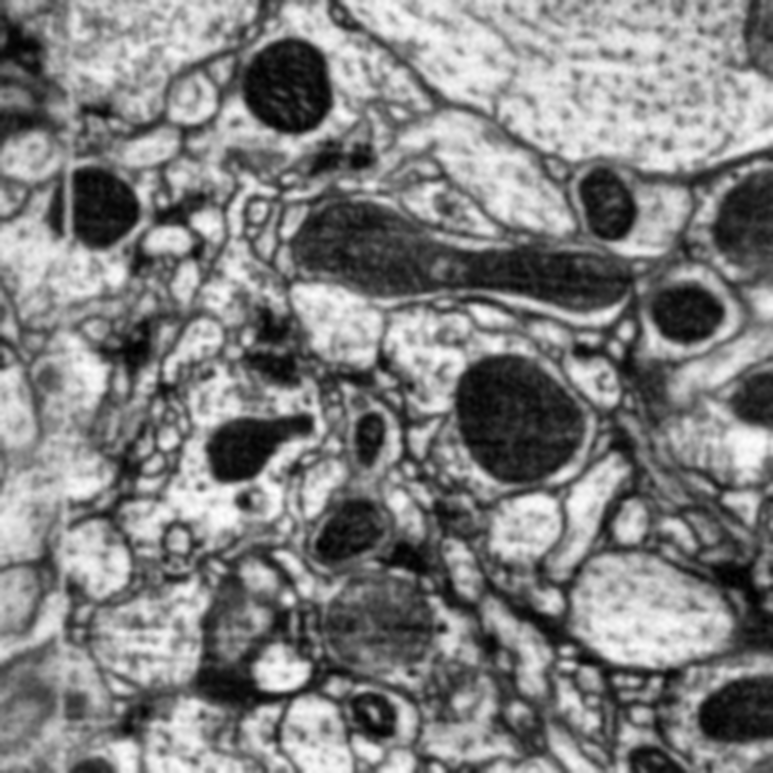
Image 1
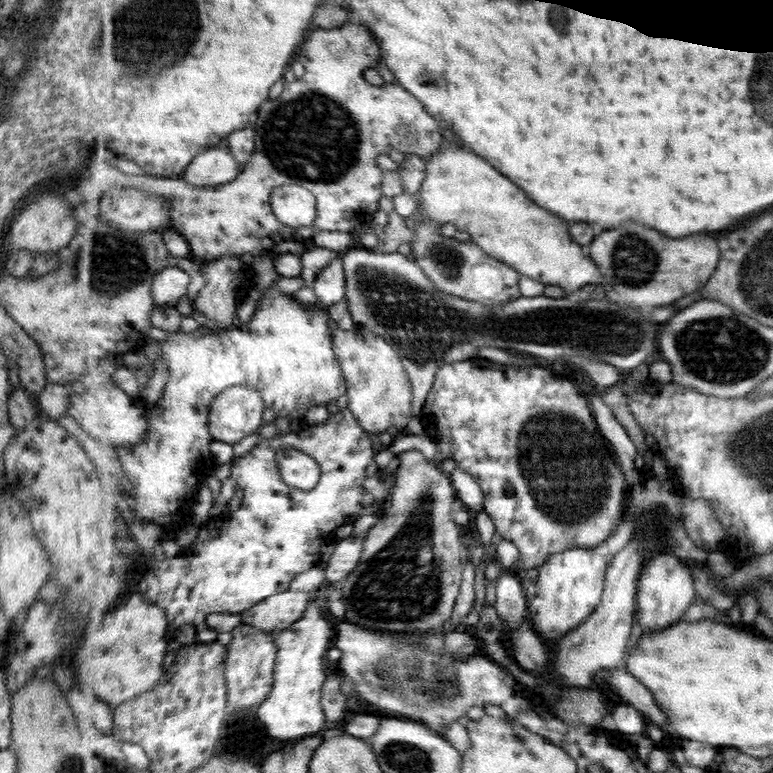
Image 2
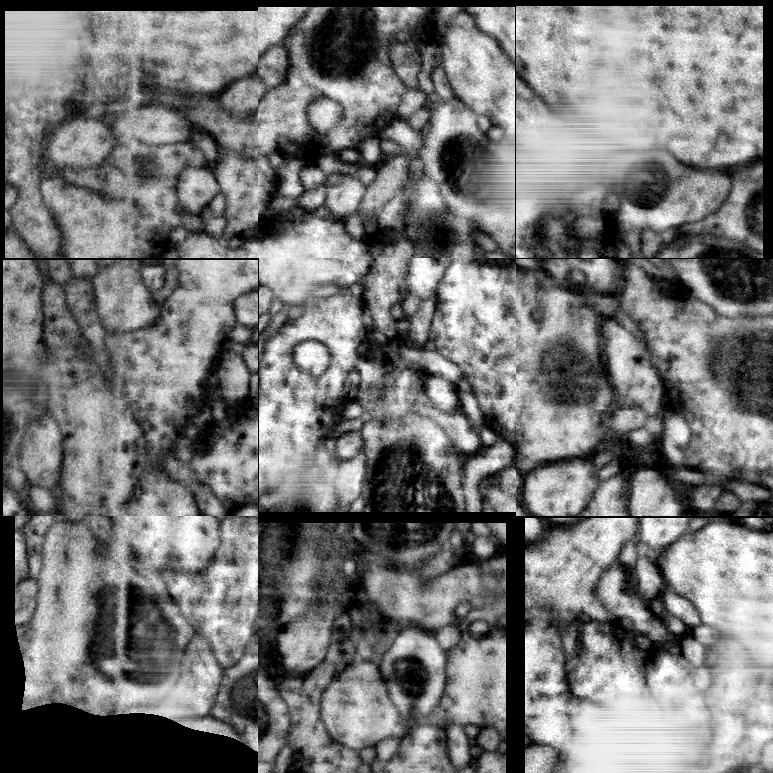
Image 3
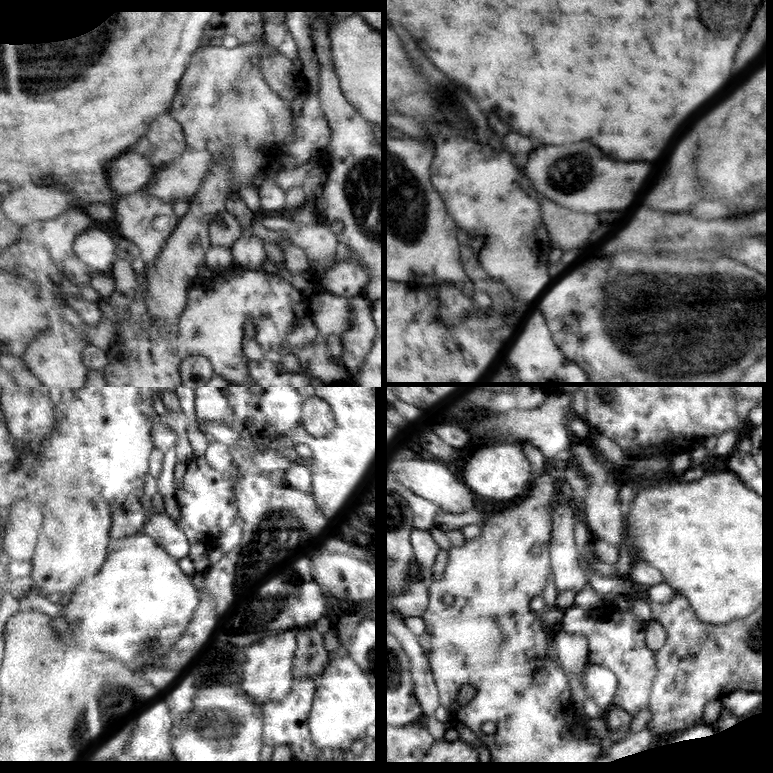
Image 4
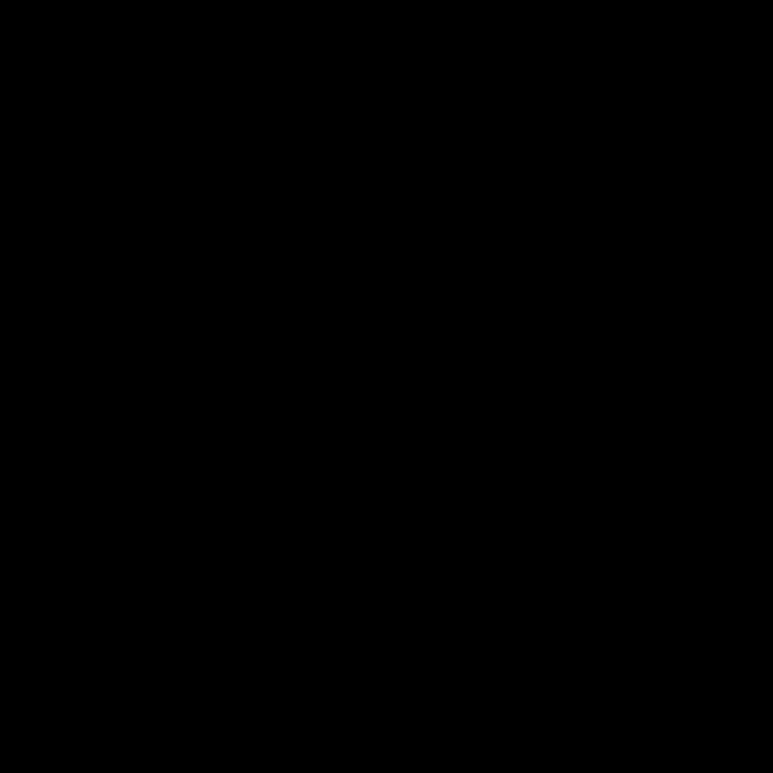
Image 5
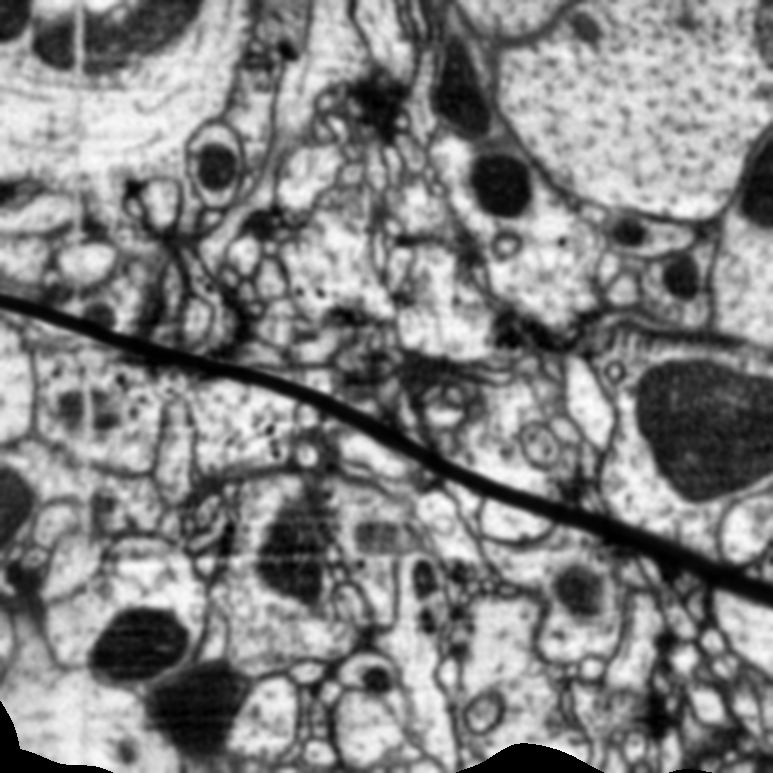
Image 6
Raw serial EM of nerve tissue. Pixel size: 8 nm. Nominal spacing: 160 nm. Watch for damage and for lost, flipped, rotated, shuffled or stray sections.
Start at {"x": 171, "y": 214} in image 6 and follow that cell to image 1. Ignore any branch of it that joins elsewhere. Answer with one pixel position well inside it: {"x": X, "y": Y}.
{"x": 194, "y": 99}

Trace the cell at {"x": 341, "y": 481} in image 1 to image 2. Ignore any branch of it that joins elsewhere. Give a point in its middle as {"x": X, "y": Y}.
{"x": 347, "y": 554}

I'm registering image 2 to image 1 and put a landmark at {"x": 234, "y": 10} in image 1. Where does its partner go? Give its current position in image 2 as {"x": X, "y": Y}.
{"x": 249, "y": 65}

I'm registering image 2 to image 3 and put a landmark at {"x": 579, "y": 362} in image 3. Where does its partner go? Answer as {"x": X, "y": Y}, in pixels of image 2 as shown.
{"x": 573, "y": 451}

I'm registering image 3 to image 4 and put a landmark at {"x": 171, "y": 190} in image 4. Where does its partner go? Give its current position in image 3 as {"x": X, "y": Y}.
{"x": 267, "y": 133}

